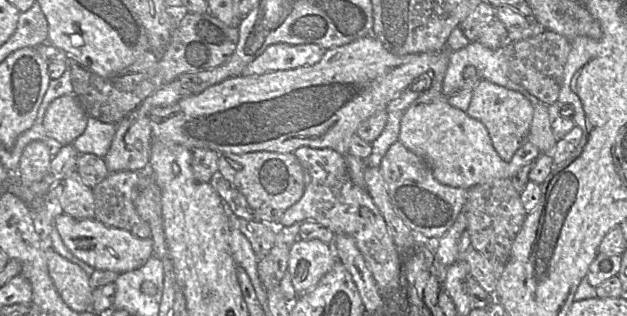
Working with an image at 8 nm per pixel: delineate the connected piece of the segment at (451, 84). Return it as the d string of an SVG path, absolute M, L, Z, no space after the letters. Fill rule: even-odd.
M477 41L469 42L467 46L450 53L442 85L444 96L461 90L463 70L466 66L474 66L482 79L521 93L533 106L541 103L527 89L508 78L507 60L502 48L491 49Z

